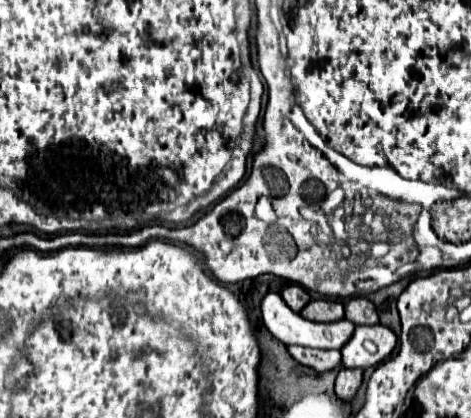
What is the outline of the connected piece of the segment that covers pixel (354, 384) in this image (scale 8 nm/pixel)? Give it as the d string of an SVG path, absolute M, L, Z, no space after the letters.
M341 368L335 380L335 394L341 400L351 400L363 380L363 370L361 368Z

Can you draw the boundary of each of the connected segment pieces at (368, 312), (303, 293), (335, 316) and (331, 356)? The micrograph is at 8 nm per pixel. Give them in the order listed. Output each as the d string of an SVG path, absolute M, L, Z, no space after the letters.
M355 296L345 302L345 318L355 324L377 324L377 310L365 296Z
M295 284L283 288L279 294L281 294L281 298L285 300L285 304L287 304L291 310L295 310L295 312L299 312L299 310L311 300L309 294L307 294L307 290L301 288L301 286L295 286Z
M311 300L303 310L301 316L307 320L315 320L315 322L333 322L333 320L341 320L343 318L343 304L337 300Z
M289 346L289 354L303 366L309 366L317 372L333 370L341 364L341 352L339 350L309 350L301 346Z

